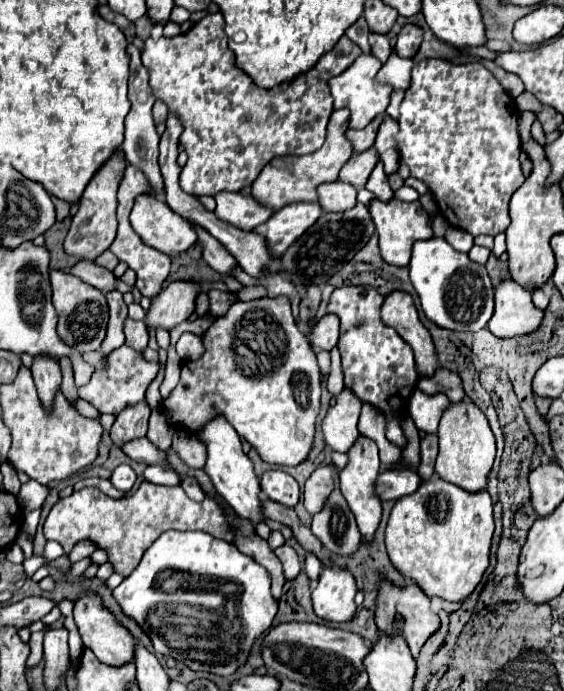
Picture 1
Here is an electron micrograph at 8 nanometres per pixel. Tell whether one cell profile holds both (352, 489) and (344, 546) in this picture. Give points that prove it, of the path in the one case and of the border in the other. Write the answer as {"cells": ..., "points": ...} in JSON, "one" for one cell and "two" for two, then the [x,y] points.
{"cells":"two","points":[[337,475],[340,479],[341,493],[345,496],[346,502],[349,503],[350,510],[353,511],[362,540]]}

